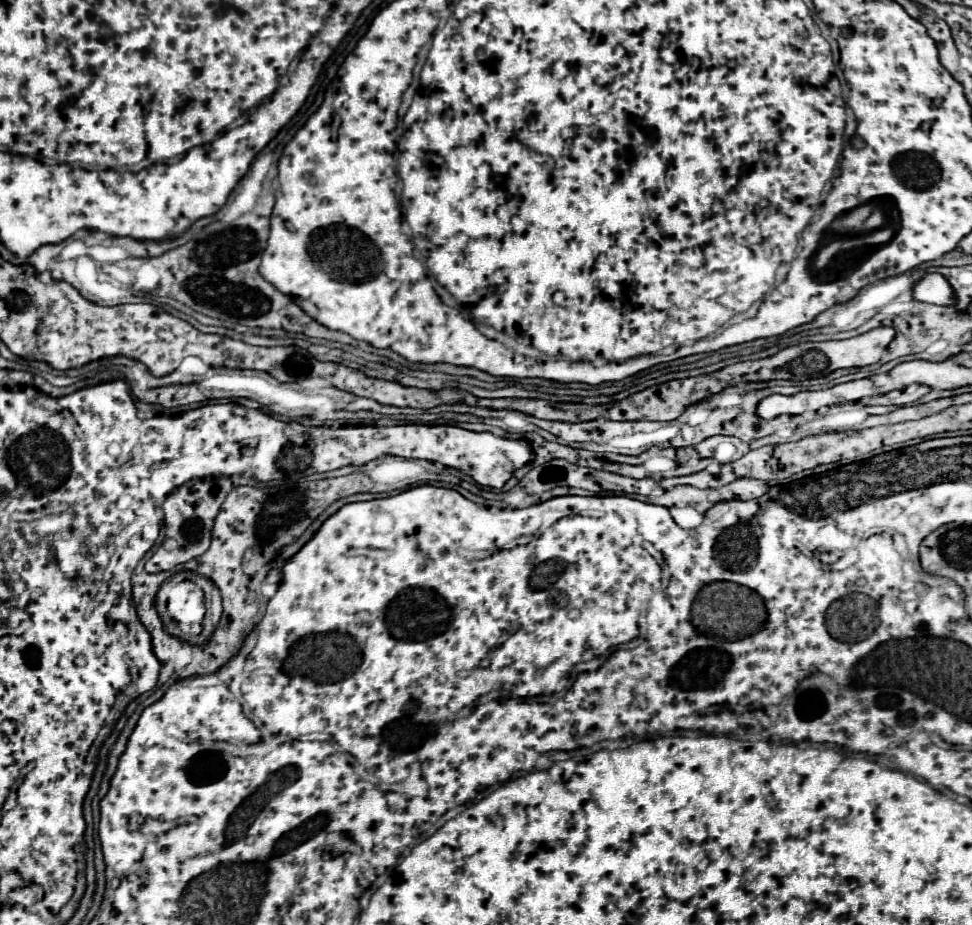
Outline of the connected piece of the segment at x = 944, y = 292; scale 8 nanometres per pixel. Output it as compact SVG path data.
M927 273L913 287L913 299L935 305L955 305L955 289L941 273Z

